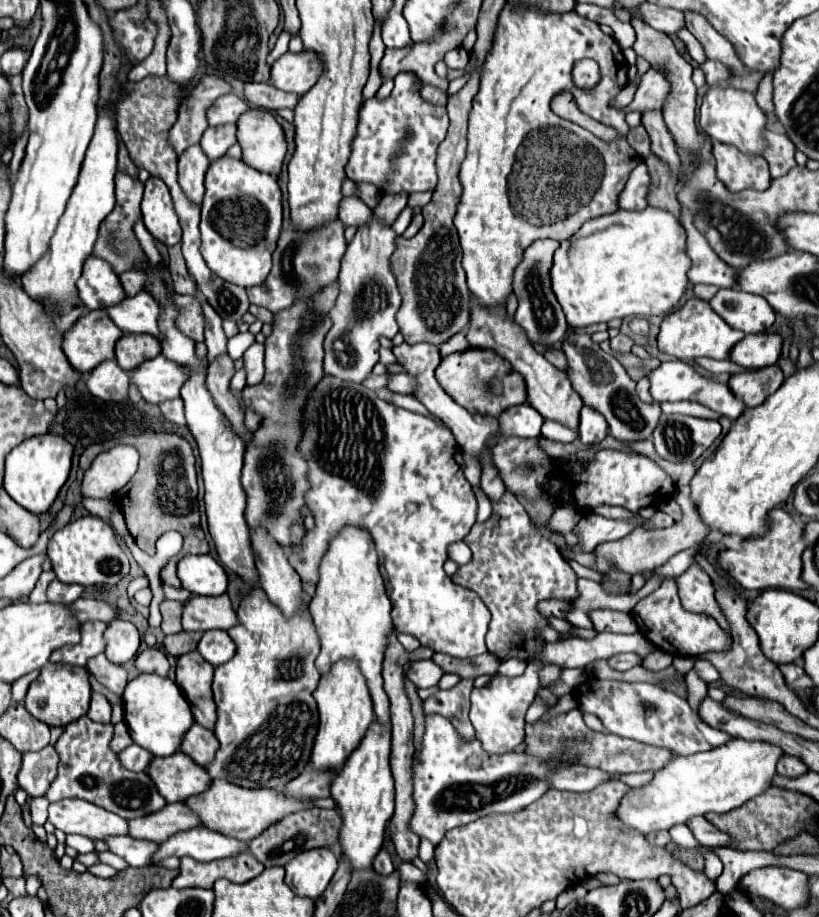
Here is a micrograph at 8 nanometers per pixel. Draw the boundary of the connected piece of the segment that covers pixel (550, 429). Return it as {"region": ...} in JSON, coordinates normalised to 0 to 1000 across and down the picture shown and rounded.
{"region":[[[665,458],[663,467],[661,467],[661,475],[668,480],[680,480],[680,482],[700,482],[707,473],[705,473],[705,469],[697,469],[692,465],[687,465],[685,460]]]}

